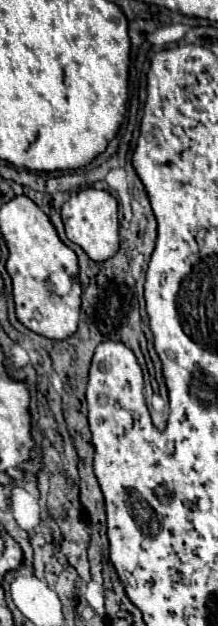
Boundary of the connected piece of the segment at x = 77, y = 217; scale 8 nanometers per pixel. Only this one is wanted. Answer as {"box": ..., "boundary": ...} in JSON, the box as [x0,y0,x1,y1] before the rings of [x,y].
{"box":[61,188,119,262],"boundary":[[[87,188],[73,194],[61,208],[61,218],[65,224],[65,234],[71,242],[79,244],[85,254],[95,262],[105,262],[113,258],[119,250],[119,220],[117,220],[117,200],[107,190]]]}

